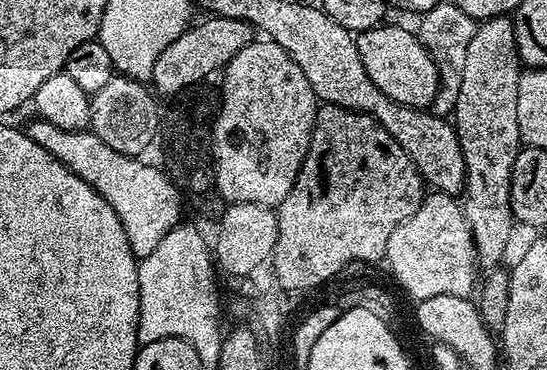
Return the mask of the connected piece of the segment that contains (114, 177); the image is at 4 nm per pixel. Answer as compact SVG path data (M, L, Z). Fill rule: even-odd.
M38 117L32 120L31 124L26 124L27 135L37 141L37 145L53 153L53 157L57 157L61 165L77 173L77 177L81 177L85 185L92 187L113 207L113 213L117 213L125 229L125 237L129 237L129 249L133 249L136 260L153 253L153 249L157 249L157 241L161 241L161 237L165 237L169 229L179 226L181 191L166 170L158 166L150 167L149 164L142 163L142 158L117 153L117 149L109 149L109 145L105 145L105 141L101 141L101 137L97 137L89 129L66 131L57 129L57 125Z

